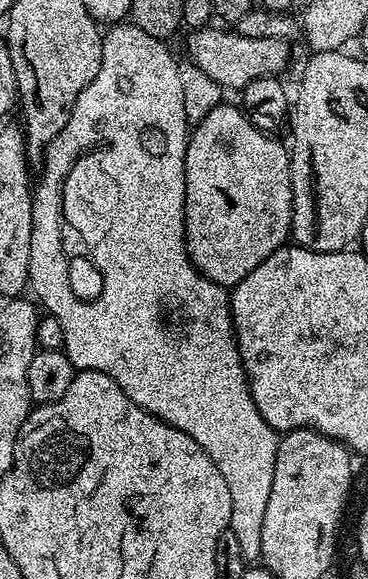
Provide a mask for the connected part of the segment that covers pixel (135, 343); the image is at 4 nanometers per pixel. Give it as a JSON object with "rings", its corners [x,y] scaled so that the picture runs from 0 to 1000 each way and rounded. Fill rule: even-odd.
{"rings":[[[307,41],[283,54],[274,67],[274,116],[269,117],[269,131],[258,131],[258,138],[247,138],[247,145],[236,145],[236,152],[226,152],[226,159],[215,159],[215,173],[204,173],[204,187],[193,193],[193,200],[182,207],[182,214],[171,221],[171,228],[160,228],[160,235],[149,235],[149,242],[122,257],[117,268],[117,292],[130,301],[177,301],[182,287],[201,288],[204,280],[215,276],[228,264],[236,264],[236,249],[247,249],[247,263],[274,261],[274,238],[361,238],[367,242],[367,266],[329,266],[329,307],[323,314],[334,318],[334,349],[340,356],[361,356],[361,349],[372,349],[372,363],[351,363],[351,377],[361,377],[361,390],[383,390],[383,383],[372,387],[372,377],[389,377],[389,383],[405,383],[405,390],[416,390],[416,397],[427,397],[427,390],[438,390],[438,404],[448,404],[448,446],[438,446],[438,459],[448,459],[448,480],[438,480],[438,487],[448,487],[448,501],[427,504],[416,494],[383,494],[383,487],[361,487],[361,494],[372,494],[372,522],[361,522],[361,542],[372,542],[372,549],[296,549],[296,535],[285,535],[285,542],[274,542],[274,549],[264,549],[264,556],[274,556],[274,563],[264,563],[264,570],[253,570],[253,528],[242,528],[242,535],[231,535],[231,528],[220,528],[226,515],[209,515],[204,509],[179,501],[179,475],[177,456],[166,447],[166,428],[158,418],[155,406],[155,321],[166,314],[166,304],[106,304],[106,321],[111,321],[111,342],[106,335],[106,415],[90,420],[90,459],[79,465],[79,501],[87,513],[98,516],[114,530],[125,528],[130,541],[160,553],[160,561],[168,568],[168,587],[174,591],[171,603],[177,613],[193,622],[201,641],[217,642],[226,639],[255,639],[258,642],[280,642],[291,649],[302,649],[302,656],[313,656],[313,663],[323,663],[323,670],[334,670],[334,677],[367,698],[378,698],[378,705],[389,705],[405,715],[416,715],[427,722],[440,722],[454,732],[465,732],[476,739],[486,739],[486,746],[508,746],[508,753],[519,753],[519,760],[530,760],[530,767],[541,767],[541,774],[552,774],[552,781],[563,781],[563,788],[573,788],[573,794],[584,801],[584,808],[595,808],[595,815],[606,815],[606,829],[617,829],[617,843],[628,843],[628,898],[622,900],[622,914],[639,919],[639,927],[649,931],[649,948],[658,950],[668,967],[707,965],[709,948],[715,946],[715,891],[726,886],[726,862],[736,858],[736,829],[747,829],[747,781],[753,779],[753,765],[758,762],[755,744],[736,739],[736,732],[726,732],[726,725],[715,725],[715,718],[704,718],[704,705],[693,705],[693,691],[682,684],[677,667],[660,667],[660,649],[666,642],[633,639],[617,642],[617,632],[601,618],[606,604],[601,601],[628,601],[628,587],[617,584],[617,570],[611,580],[590,570],[568,570],[568,563],[557,560],[552,546],[524,546],[500,556],[497,570],[484,573],[457,573],[440,560],[438,544],[427,541],[432,522],[459,511],[459,508],[552,508],[541,487],[535,487],[538,470],[519,470],[522,459],[508,459],[514,439],[503,427],[503,257],[514,247],[519,230],[516,211],[500,200],[497,187],[497,154],[489,136],[492,114],[486,107],[470,102],[470,93],[457,86],[451,74],[440,67],[421,62],[399,62],[399,55],[389,55],[389,48],[359,41]],[[318,556],[351,556],[351,570],[340,570],[340,577],[318,577]]]}

